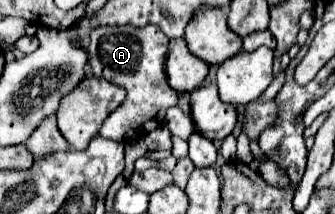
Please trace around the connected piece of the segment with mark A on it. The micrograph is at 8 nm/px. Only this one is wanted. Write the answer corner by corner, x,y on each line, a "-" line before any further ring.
96,26
86,46
90,68
96,78
104,78
126,90
126,100
116,108
100,128
100,136
110,140
126,140
130,132
148,134
164,124
166,110
176,106
178,94
168,86
164,74
168,38
158,26

